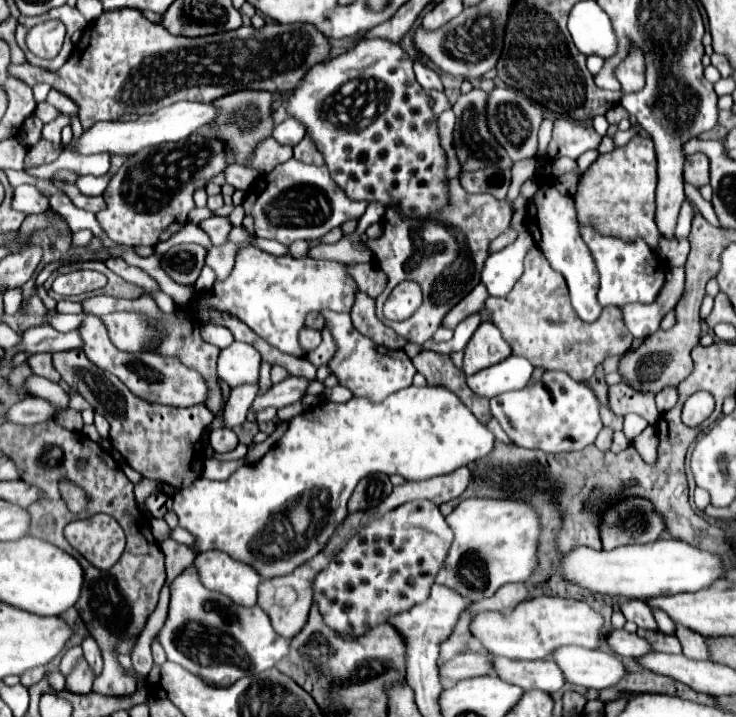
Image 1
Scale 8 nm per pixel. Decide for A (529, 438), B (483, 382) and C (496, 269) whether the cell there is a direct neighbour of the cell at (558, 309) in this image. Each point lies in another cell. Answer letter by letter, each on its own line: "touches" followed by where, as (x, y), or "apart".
A: touches (567, 375)
B: touches (525, 359)
C: touches (517, 278)

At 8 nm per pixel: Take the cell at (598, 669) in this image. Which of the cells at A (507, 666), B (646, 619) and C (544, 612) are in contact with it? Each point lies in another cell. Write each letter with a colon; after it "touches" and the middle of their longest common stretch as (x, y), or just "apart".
A: touches (559, 669)
B: apart
C: touches (574, 645)

